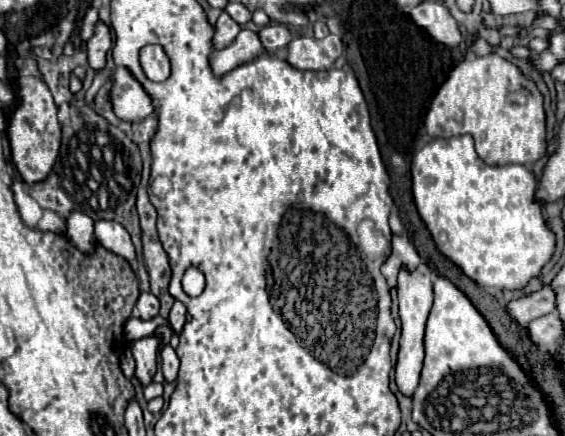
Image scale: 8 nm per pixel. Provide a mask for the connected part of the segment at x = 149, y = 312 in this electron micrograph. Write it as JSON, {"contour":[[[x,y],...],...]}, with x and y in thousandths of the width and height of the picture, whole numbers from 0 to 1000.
{"contour":[[[264,670],[250,674],[246,688],[242,688],[242,697],[239,697],[239,720],[250,734],[267,734],[271,725],[281,720],[281,688],[271,674],[264,674]]]}

